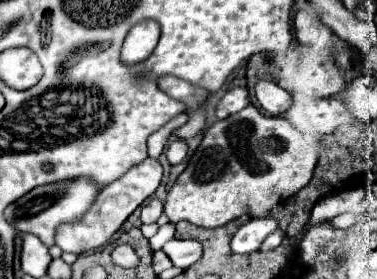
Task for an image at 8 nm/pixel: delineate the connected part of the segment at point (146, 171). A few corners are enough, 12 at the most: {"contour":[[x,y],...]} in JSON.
{"contour":[[143,160],[99,192],[55,244],[83,254],[101,248],[161,184],[163,168]]}

